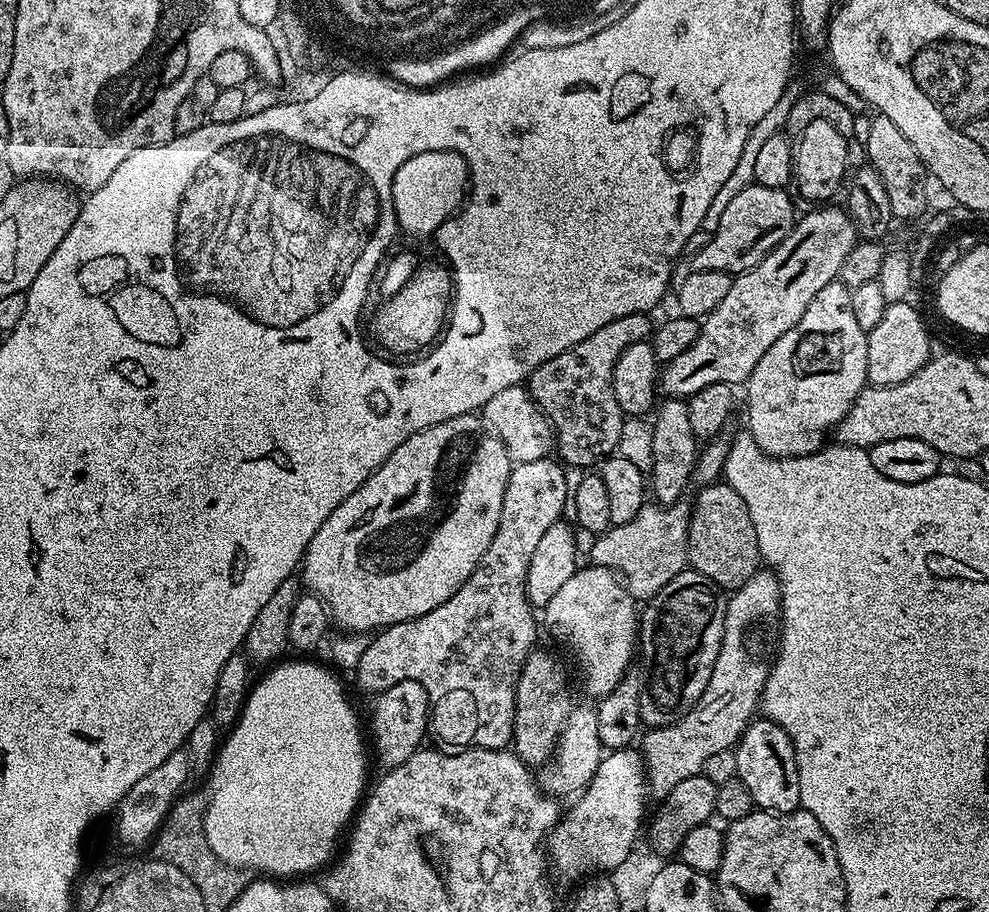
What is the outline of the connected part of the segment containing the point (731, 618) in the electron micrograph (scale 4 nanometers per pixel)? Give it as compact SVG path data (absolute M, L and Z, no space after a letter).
M771 570L756 571L741 588L735 589L727 597L727 601L722 646L718 650L718 658L714 662L714 670L710 674L710 682L706 682L702 698L698 698L696 705L678 722L643 733L642 755L646 769L646 788L656 798L670 794L670 790L674 790L678 782L686 782L686 778L701 775L706 761L712 755L722 754L722 750L732 748L739 741L760 708L760 695L764 693L764 683L780 639L780 583L776 581L776 573Z

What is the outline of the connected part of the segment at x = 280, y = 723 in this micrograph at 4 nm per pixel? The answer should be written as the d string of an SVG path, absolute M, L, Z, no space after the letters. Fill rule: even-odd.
M304 658L296 659L300 660L277 663L268 670L273 672L266 673L260 681L257 679L249 691L244 711L227 733L228 741L219 745L216 789L211 789L211 800L204 814L204 834L210 850L219 853L220 844L225 844L224 864L284 868L284 878L288 878L288 852L321 866L333 859L332 847L340 831L349 827L365 795L364 779L368 776L360 720L343 686L322 665L307 664Z

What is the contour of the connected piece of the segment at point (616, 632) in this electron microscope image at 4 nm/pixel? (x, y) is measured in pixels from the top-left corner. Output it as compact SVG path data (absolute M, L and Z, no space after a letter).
M587 567L577 570L570 582L566 582L558 594L550 598L548 605L542 609L542 624L548 627L549 634L566 651L573 654L580 666L587 692L600 700L618 684L633 663L638 648L638 604L611 568Z

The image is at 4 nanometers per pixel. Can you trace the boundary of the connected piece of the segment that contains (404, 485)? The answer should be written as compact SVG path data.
M469 414L466 416L459 416L458 418L450 418L446 422L438 422L434 426L430 426L426 430L422 430L418 434L410 434L410 438L406 438L406 442L402 442L402 446L398 446L398 450L394 450L394 454L390 454L390 458L386 458L386 462L382 462L382 466L378 466L378 470L374 470L370 474L370 478L366 478L366 482L362 482L362 486L358 486L358 490L354 490L354 494L350 494L350 498L346 498L336 507L330 514L330 518L326 518L326 522L322 522L322 526L318 526L318 530L314 534L314 538L310 538L308 549L304 552L302 561L302 572L304 568L304 576L302 575L302 584L311 595L317 596L319 600L324 601L329 613L330 620L333 625L336 624L348 634L372 634L377 630L389 628L392 624L401 624L407 620L418 618L422 614L430 614L430 610L434 610L438 606L442 606L442 602L446 602L451 596L460 589L463 584L468 581L470 574L480 564L480 560L486 554L486 550L490 546L490 542L494 538L494 534L498 530L498 518L502 514L502 498L506 492L506 482L510 478L514 465L512 459L508 456L508 451L497 436L492 435L484 426L484 421L479 415Z

